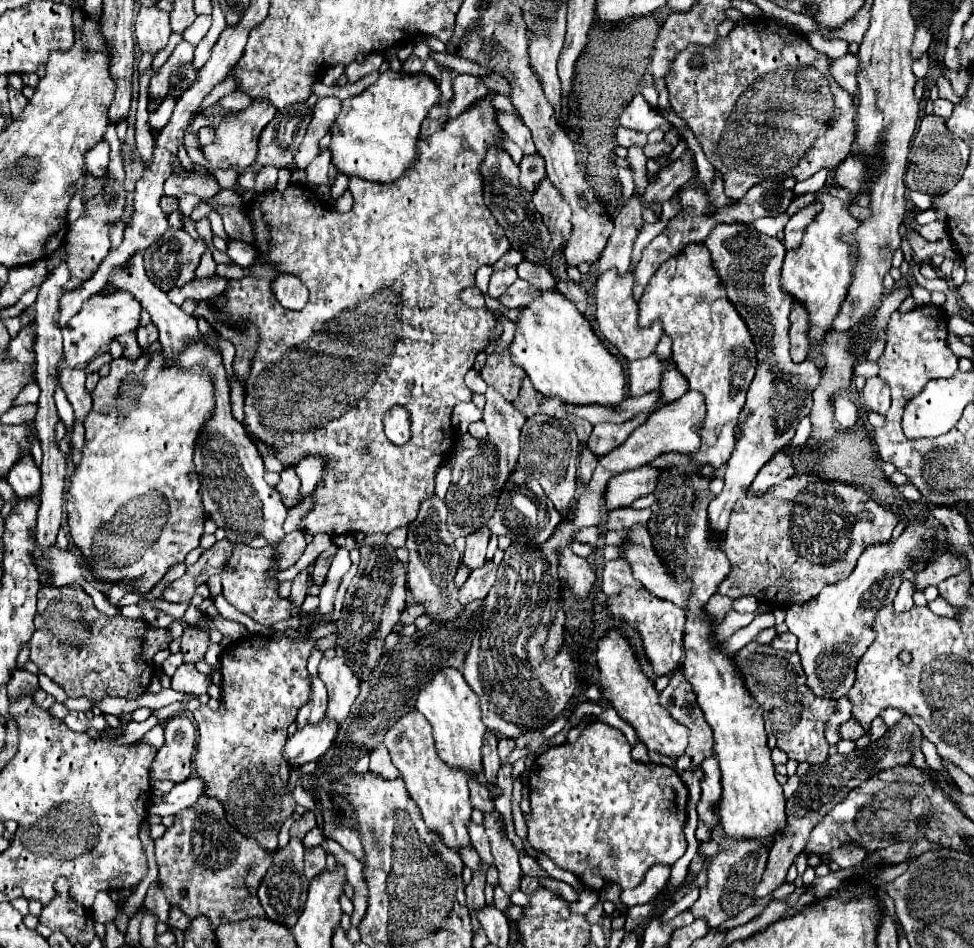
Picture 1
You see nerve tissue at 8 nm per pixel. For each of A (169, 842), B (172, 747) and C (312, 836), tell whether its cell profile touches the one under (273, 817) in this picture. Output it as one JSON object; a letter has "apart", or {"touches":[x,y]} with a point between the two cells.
{"A":{"touches":[234,826]},"B":{"touches":[195,742]},"C":"apart"}

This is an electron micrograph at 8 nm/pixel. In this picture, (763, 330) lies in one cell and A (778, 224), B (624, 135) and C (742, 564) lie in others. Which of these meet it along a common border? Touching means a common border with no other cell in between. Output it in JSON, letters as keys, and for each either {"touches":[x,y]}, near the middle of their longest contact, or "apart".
{"A":{"touches":[761,232]},"B":"apart","C":{"touches":[730,514]}}

